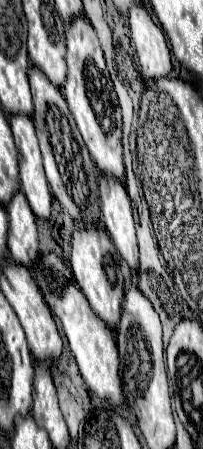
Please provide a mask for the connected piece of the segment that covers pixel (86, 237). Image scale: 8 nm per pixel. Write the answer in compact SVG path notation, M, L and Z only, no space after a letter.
M87 227L87 229L79 229L73 233L73 241L71 241L71 269L75 275L77 285L81 287L81 291L85 293L91 309L113 329L119 323L121 317L121 305L123 305L123 283L119 281L119 285L111 285L103 267L103 253L101 253L101 245L99 245L99 233L95 227Z

